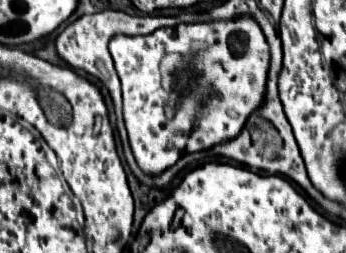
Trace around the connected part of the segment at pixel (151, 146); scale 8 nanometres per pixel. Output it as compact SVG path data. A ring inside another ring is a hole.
M253 16L180 23L179 26L159 28L147 36L117 34L109 42L109 52L123 86L123 118L129 144L139 168L147 176L159 176L177 164L181 154L209 150L217 144L225 144L225 140L233 140L233 136L241 134L245 120L265 104L271 56L265 34ZM185 46L193 52L198 50L194 53L194 82L181 97L174 116L167 118L167 92L161 84L161 60L171 52L183 52Z

